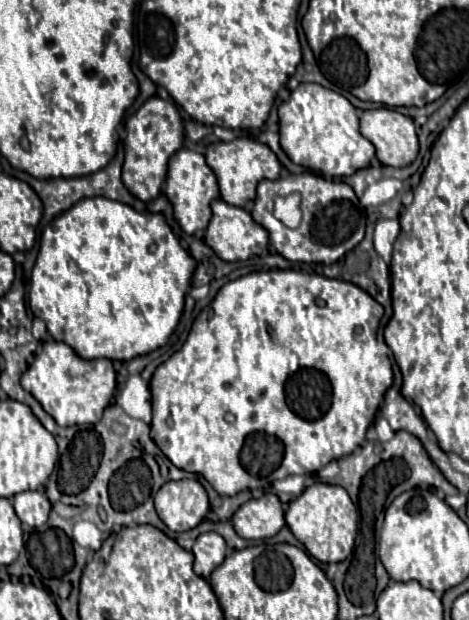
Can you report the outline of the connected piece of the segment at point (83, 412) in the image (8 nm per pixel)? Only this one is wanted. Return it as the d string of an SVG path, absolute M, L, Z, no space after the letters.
M49 341L43 343L31 369L23 373L21 385L61 427L77 423L97 423L105 407L113 401L115 369L109 359L85 361L75 355L75 351L67 343Z

